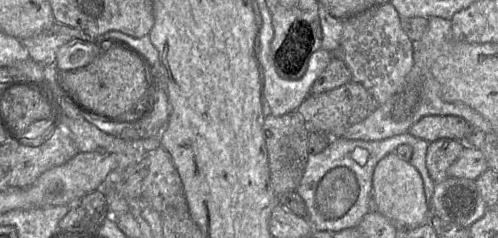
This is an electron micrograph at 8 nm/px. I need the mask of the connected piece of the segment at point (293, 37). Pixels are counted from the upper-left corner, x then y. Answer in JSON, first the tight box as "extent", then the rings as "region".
{"extent":[271,27,322,80],"region":[[[306,27],[287,29],[279,42],[271,42],[271,58],[282,78],[298,80],[306,72],[312,53],[321,49],[322,38],[318,30],[308,32]]]}

